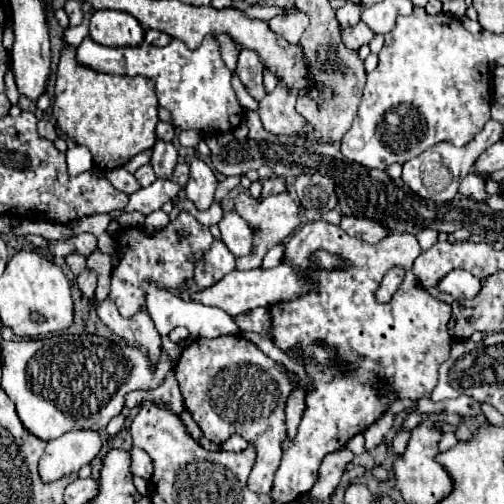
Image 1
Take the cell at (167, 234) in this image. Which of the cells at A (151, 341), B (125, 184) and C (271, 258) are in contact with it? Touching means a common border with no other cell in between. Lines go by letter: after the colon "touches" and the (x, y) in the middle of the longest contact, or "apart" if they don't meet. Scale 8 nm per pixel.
A: touches (118, 308)
B: apart
C: apart

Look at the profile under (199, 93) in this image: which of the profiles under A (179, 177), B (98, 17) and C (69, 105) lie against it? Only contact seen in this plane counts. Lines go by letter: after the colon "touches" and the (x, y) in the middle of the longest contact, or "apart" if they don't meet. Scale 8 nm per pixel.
A: apart
B: touches (112, 45)
C: touches (119, 74)

